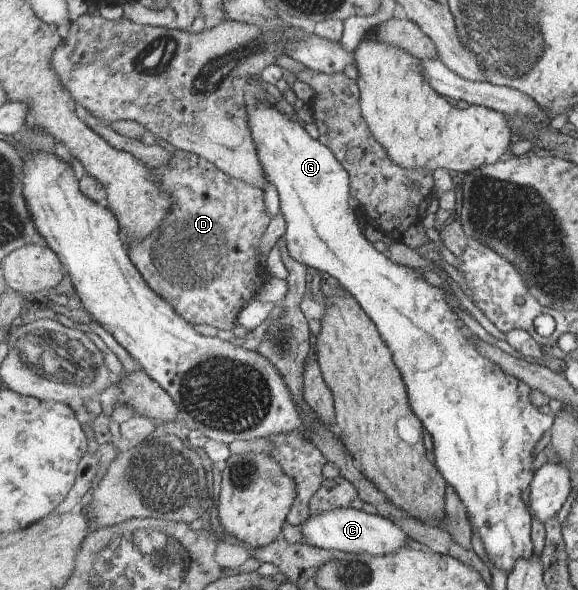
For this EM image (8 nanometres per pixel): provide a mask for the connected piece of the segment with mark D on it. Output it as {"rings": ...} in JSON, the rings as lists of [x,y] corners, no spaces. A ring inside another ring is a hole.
{"rings":[[[179,149],[172,154],[167,165],[158,170],[157,180],[173,198],[173,206],[169,216],[153,234],[137,244],[128,242],[131,260],[147,284],[166,298],[191,325],[236,332],[242,310],[249,302],[255,301],[255,294],[259,294],[259,288],[267,282],[268,273],[259,264],[261,236],[271,224],[271,216],[263,204],[263,190],[243,178],[223,172],[203,157],[189,152],[183,154]]]}

